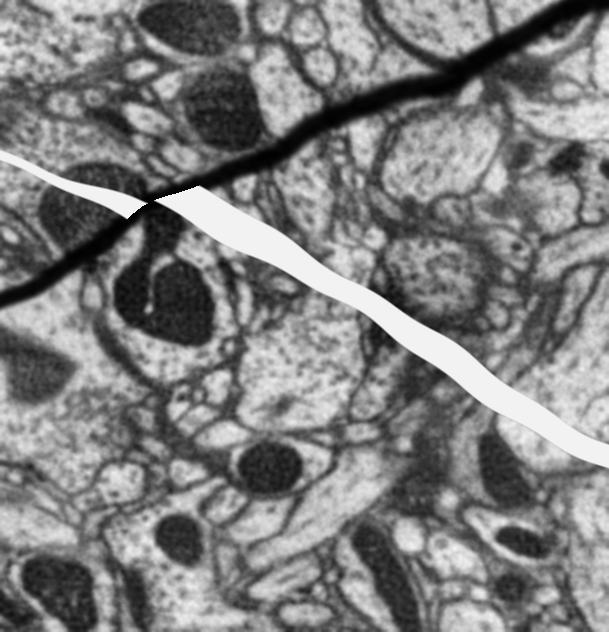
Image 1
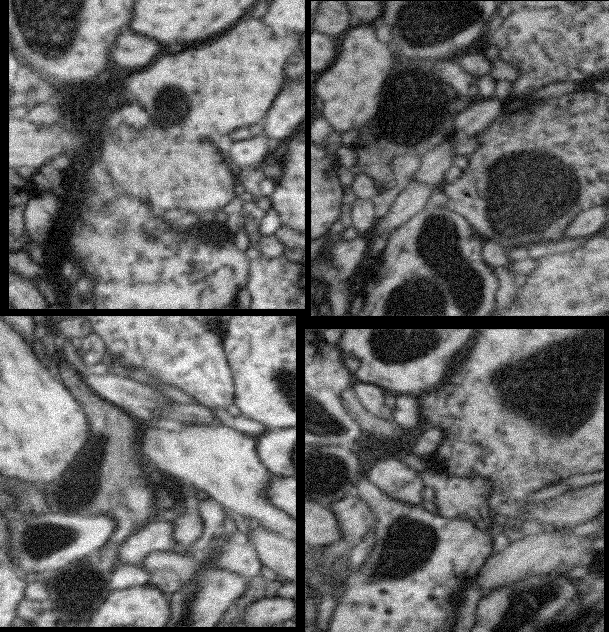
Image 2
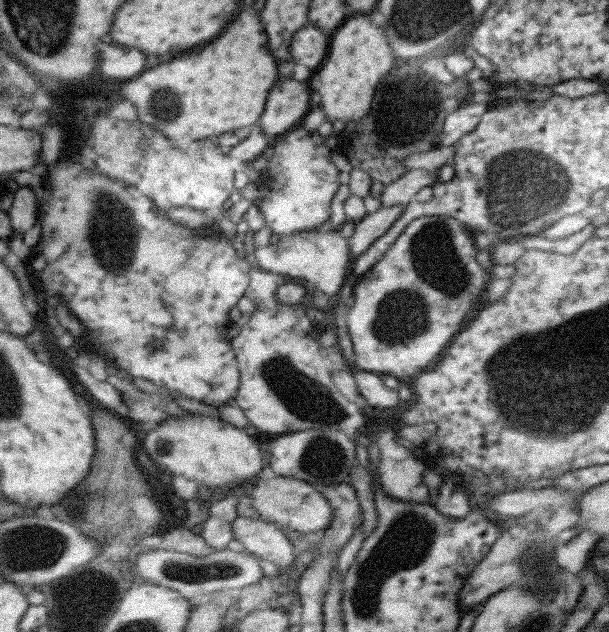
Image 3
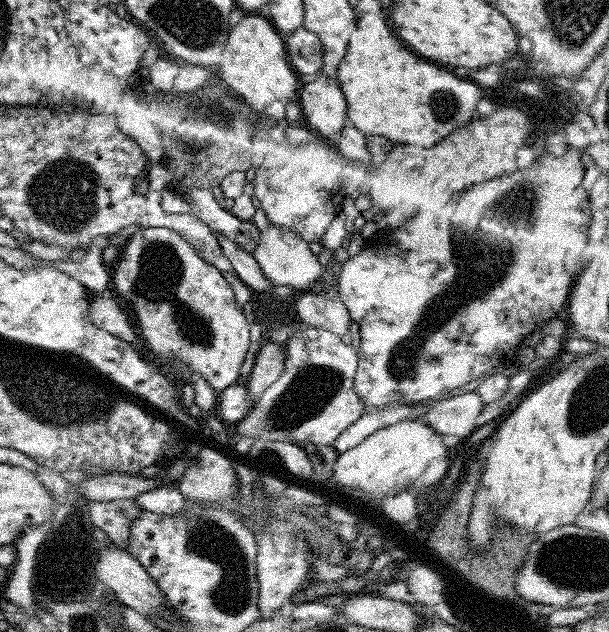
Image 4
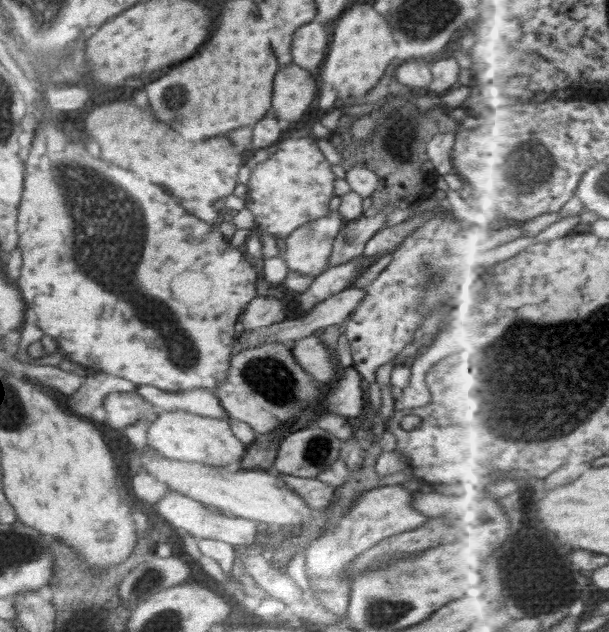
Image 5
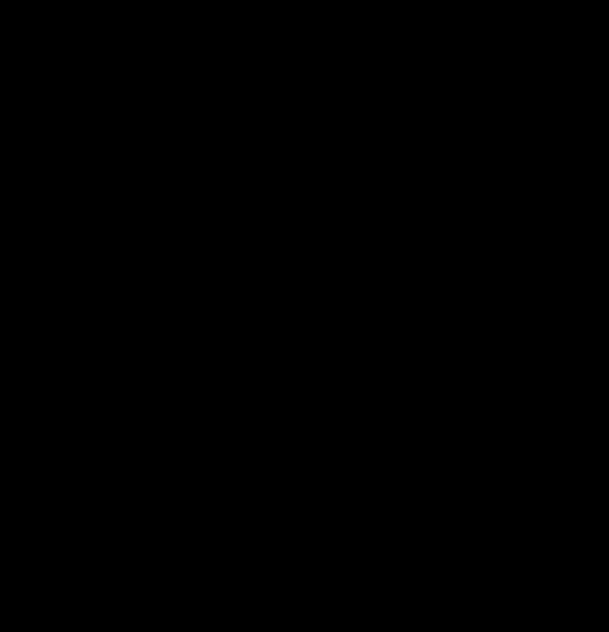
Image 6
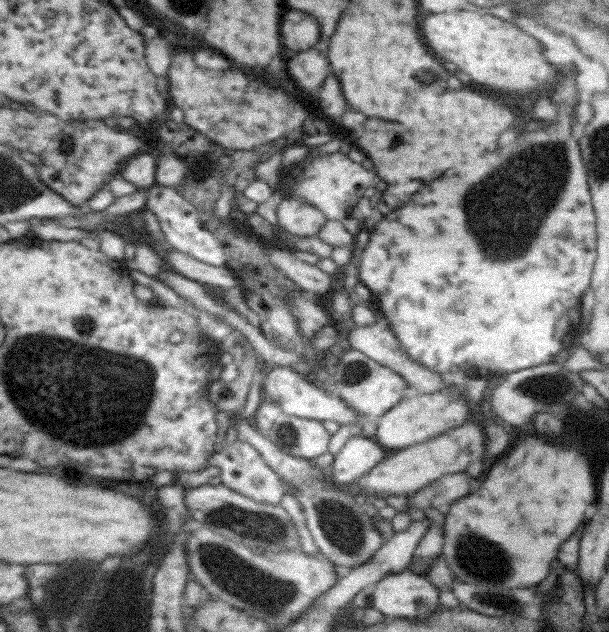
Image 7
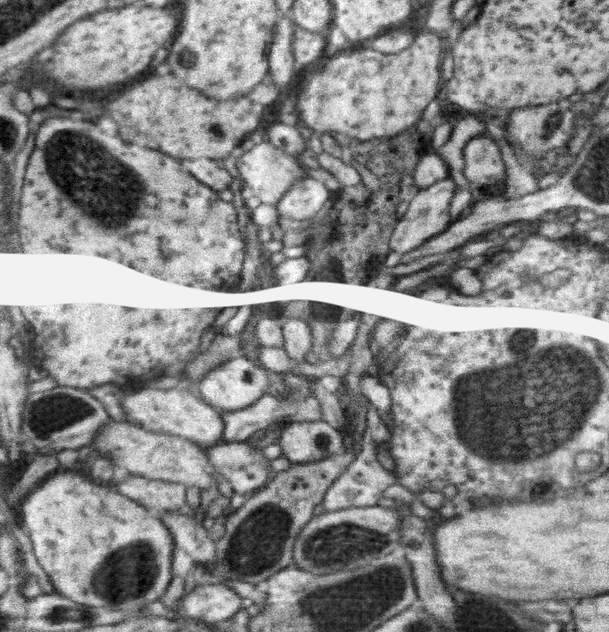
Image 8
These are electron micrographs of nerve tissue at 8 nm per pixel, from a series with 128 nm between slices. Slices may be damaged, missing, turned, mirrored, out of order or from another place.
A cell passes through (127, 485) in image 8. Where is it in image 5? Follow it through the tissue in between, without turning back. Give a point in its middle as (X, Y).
(188, 515)

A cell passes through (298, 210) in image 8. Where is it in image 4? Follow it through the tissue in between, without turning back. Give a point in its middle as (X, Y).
(285, 258)

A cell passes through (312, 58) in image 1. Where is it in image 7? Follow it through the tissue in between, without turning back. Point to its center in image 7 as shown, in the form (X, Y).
(299, 31)

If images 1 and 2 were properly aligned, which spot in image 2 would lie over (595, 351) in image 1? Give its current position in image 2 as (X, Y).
(3, 369)

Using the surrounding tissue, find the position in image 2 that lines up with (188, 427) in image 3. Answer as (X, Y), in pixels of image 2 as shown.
(179, 421)

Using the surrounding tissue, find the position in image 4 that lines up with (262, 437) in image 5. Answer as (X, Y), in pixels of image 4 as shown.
(326, 447)

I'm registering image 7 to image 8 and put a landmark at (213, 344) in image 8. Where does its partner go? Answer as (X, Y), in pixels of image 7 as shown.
(395, 341)

